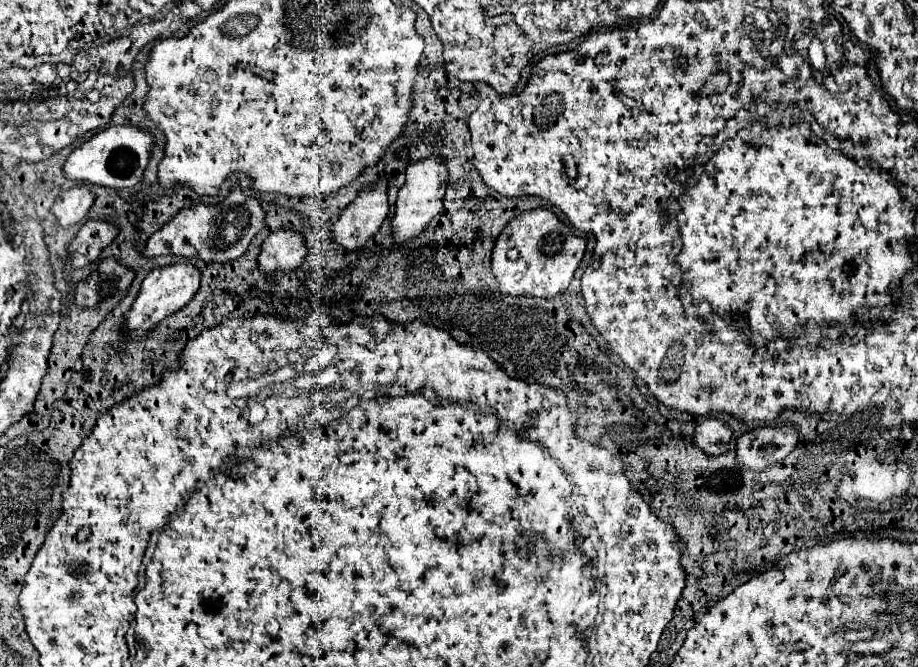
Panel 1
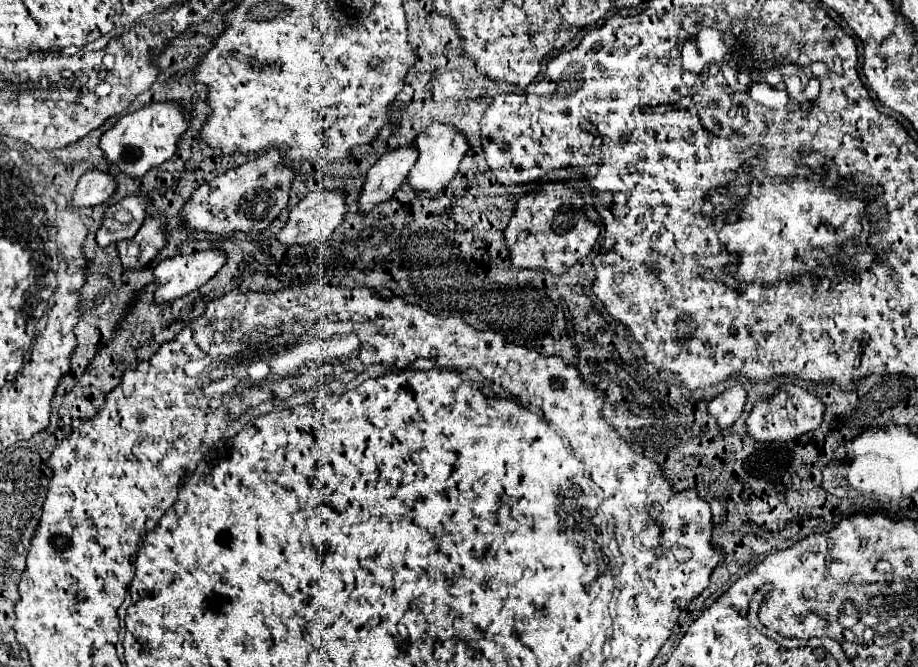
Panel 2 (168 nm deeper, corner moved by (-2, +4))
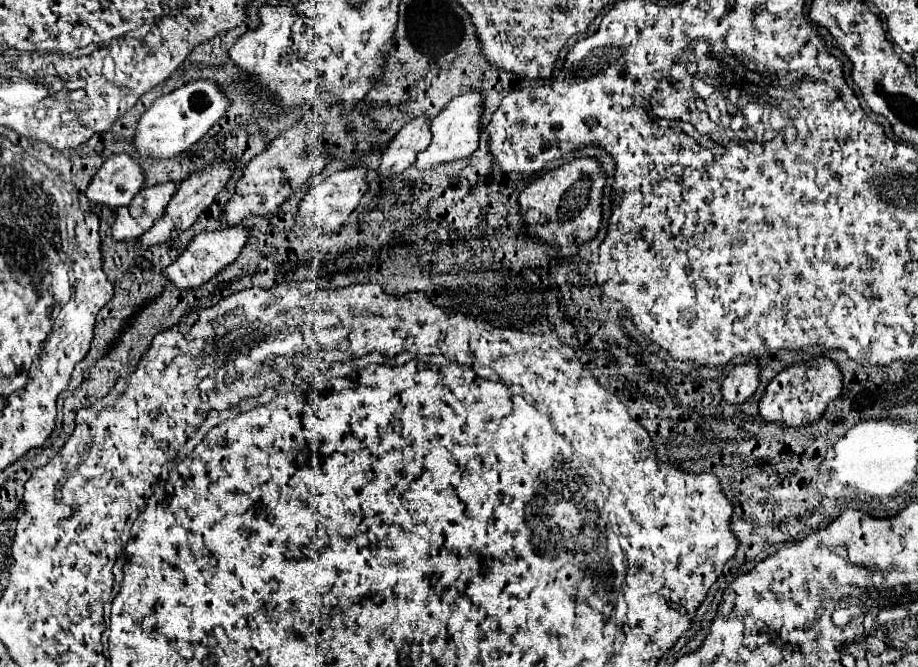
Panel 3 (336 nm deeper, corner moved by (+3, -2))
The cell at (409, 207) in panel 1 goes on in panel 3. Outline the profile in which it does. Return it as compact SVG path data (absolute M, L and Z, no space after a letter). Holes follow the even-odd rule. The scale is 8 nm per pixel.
M469 90L465 94L459 94L457 98L453 98L437 118L433 118L431 122L431 132L433 132L433 140L429 144L427 150L423 150L421 154L417 154L417 162L415 166L419 170L427 170L435 164L441 162L451 162L451 160L459 160L465 158L469 154L473 154L479 146L479 136L483 132L483 124L481 124L481 114L483 114L483 94L479 90Z

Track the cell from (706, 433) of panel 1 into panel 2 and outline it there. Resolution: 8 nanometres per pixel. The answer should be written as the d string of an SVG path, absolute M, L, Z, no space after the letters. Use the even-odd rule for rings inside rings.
M732 386L708 404L708 414L716 420L720 430L726 430L730 428L730 424L734 424L740 418L744 410L744 402L746 402L744 388Z

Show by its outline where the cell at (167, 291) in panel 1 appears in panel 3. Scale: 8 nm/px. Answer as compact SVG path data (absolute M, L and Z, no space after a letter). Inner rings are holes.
M223 226L217 230L203 230L189 242L189 246L179 254L179 258L165 268L165 276L179 290L197 288L203 282L211 280L219 270L223 270L225 266L235 262L235 258L241 254L247 240L249 240L249 228L245 228L245 226Z

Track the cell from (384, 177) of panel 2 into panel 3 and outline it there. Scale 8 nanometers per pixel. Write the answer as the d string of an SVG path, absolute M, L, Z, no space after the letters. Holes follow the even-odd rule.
M417 116L409 120L389 142L389 146L383 150L381 156L381 166L379 174L401 174L405 168L409 168L417 154L429 146L429 118L427 116Z

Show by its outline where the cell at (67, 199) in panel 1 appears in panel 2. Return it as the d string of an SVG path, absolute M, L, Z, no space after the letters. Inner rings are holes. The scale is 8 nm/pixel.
M90 170L80 178L70 206L74 210L80 210L80 208L90 208L90 206L102 204L114 194L114 190L116 190L116 182L110 174Z

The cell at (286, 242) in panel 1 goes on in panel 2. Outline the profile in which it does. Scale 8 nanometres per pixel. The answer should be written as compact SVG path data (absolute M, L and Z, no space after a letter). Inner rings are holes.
M318 190L310 192L306 198L302 198L292 210L286 226L278 234L278 242L282 246L294 246L294 244L316 244L316 242L326 242L326 238L340 226L342 216L346 212L344 206L344 194L342 190Z

